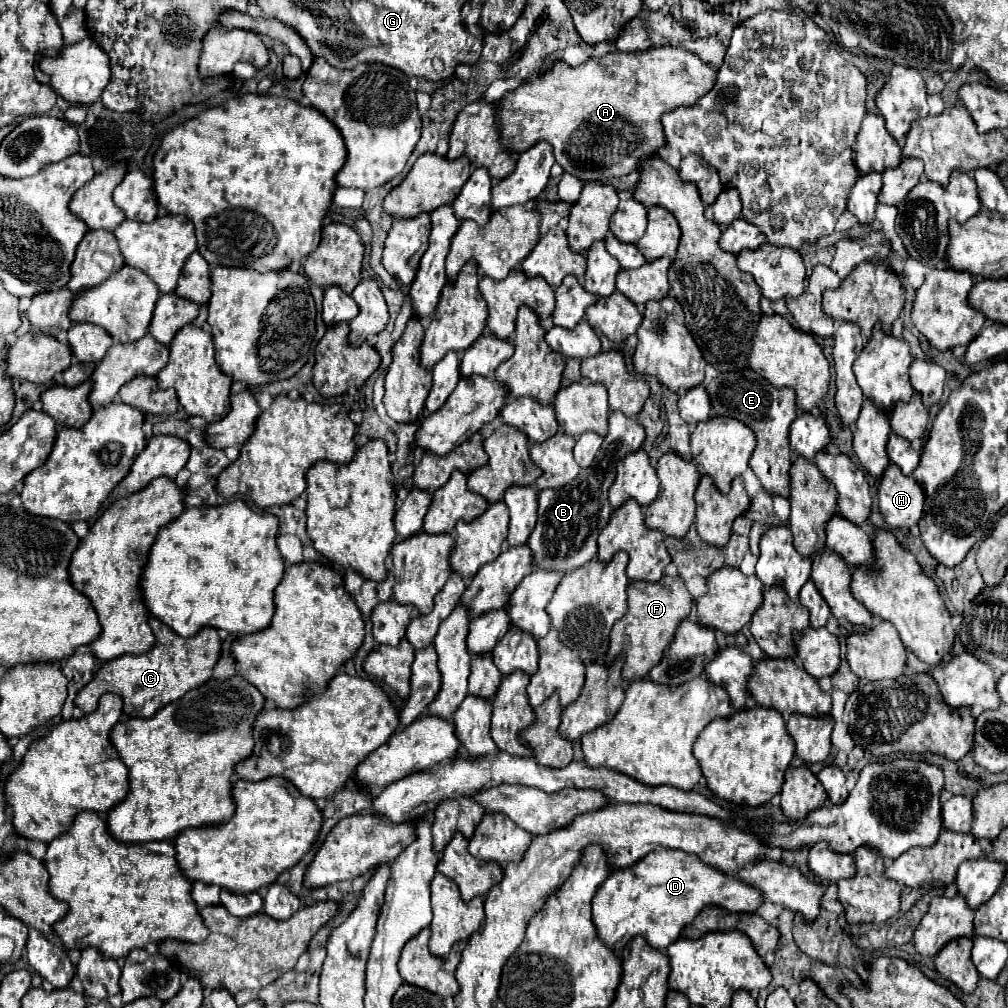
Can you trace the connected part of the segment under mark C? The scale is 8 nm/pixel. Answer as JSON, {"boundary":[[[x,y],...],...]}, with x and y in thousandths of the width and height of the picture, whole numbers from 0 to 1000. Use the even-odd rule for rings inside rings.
{"boundary":[[[149,612],[149,622],[155,630],[155,638],[149,646],[141,650],[121,650],[117,654],[105,656],[93,670],[93,674],[77,688],[75,699],[87,709],[95,705],[97,693],[103,688],[115,688],[123,695],[123,707],[127,711],[151,711],[163,699],[179,693],[188,684],[198,682],[210,672],[210,664],[218,652],[218,632],[214,624],[198,624],[188,634],[175,630],[159,614]]]}

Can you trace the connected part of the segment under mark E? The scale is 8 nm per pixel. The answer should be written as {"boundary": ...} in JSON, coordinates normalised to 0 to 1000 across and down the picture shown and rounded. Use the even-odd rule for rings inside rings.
{"boundary":[[[726,368],[712,370],[712,374],[700,382],[706,408],[710,412],[722,412],[738,422],[742,422],[750,430],[750,447],[744,453],[744,463],[748,471],[754,475],[754,481],[768,491],[782,495],[784,491],[784,463],[786,463],[786,447],[782,441],[782,426],[790,416],[790,396],[786,386],[770,386],[762,382],[758,374],[748,368]]]}

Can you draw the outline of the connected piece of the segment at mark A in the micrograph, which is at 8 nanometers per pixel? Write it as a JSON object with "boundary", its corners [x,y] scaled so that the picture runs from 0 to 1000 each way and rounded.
{"boundary":[[[647,47],[643,51],[629,53],[603,53],[597,59],[583,59],[575,66],[563,66],[560,61],[552,61],[548,68],[520,80],[514,88],[500,94],[494,100],[494,126],[496,142],[500,148],[518,152],[536,138],[544,140],[550,148],[552,162],[575,180],[607,180],[633,168],[635,160],[653,152],[661,144],[659,128],[655,122],[657,112],[673,106],[688,104],[694,94],[702,92],[710,82],[710,70],[704,68],[692,55],[677,47]]]}

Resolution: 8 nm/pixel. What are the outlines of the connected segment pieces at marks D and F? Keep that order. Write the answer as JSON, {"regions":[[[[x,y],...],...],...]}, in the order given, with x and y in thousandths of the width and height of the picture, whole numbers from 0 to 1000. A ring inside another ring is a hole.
{"regions":[[[[651,842],[627,860],[605,866],[587,892],[587,910],[595,932],[611,945],[631,928],[643,932],[649,941],[661,943],[675,930],[677,922],[688,914],[694,902],[714,898],[726,906],[750,906],[756,896],[758,890],[750,882],[730,874],[730,868],[720,868],[679,844]]],[[[657,572],[653,578],[643,576],[625,576],[623,580],[623,608],[617,616],[611,616],[605,628],[605,644],[601,648],[603,656],[611,656],[619,648],[617,674],[629,676],[641,672],[647,662],[657,654],[659,644],[665,640],[671,622],[687,604],[687,592],[675,572]]]]}

